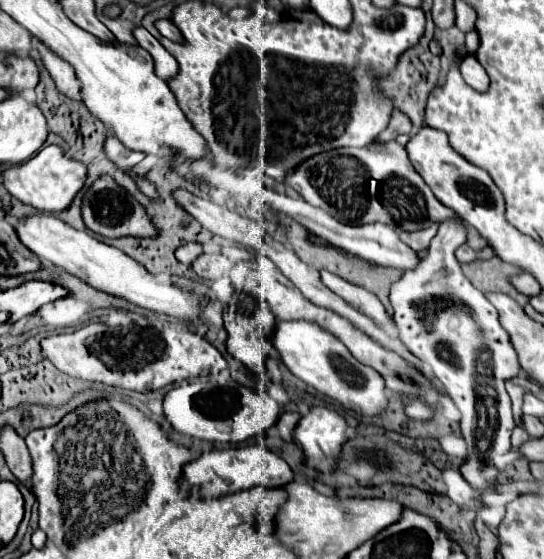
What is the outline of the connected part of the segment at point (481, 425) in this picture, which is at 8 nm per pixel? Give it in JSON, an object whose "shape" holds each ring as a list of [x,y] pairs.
{"shape":[[[444,221],[430,243],[428,257],[424,255],[416,269],[404,271],[404,275],[392,285],[390,303],[394,307],[394,323],[398,325],[400,341],[434,371],[462,413],[460,429],[468,443],[468,455],[460,473],[478,497],[482,497],[492,491],[492,481],[478,471],[482,459],[476,451],[476,439],[492,441],[488,453],[510,451],[514,419],[504,383],[520,373],[520,363],[510,343],[510,335],[498,321],[498,311],[490,305],[484,293],[466,279],[454,257],[456,247],[462,243],[466,243],[466,225]]]}

